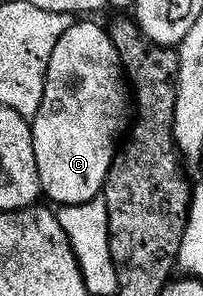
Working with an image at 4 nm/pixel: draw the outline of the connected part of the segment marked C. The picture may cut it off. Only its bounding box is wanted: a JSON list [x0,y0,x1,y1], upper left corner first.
[31,20,131,206]

